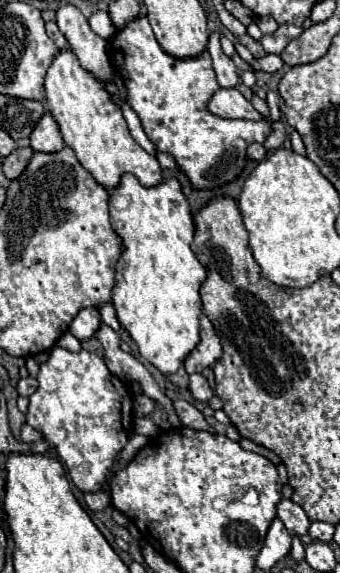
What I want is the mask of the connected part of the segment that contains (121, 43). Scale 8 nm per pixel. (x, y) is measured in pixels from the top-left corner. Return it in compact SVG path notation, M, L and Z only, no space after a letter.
M136 17L130 21L120 33L112 37L108 43L108 55L112 65L120 71L122 77L126 77L128 87L128 103L138 113L142 127L148 135L148 139L160 149L170 155L174 155L180 169L188 175L190 183L198 189L212 189L220 187L228 181L232 181L238 173L226 173L226 171L240 171L246 163L246 147L250 143L264 143L266 137L272 133L272 123L268 119L262 121L230 121L220 119L206 111L208 99L214 95L214 89L218 89L216 73L212 69L212 59L206 53L194 59L174 59L168 53L164 53L152 33L152 27L146 17Z

